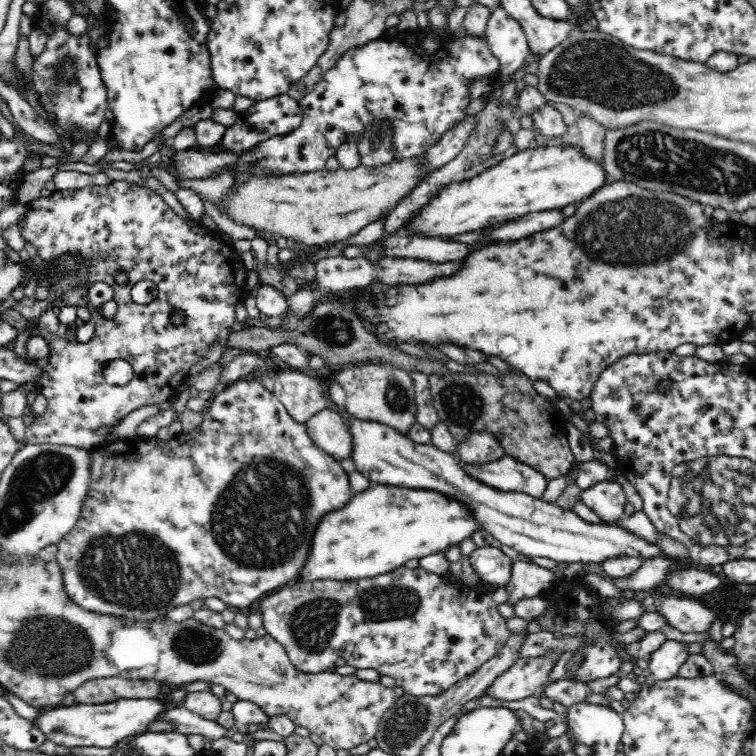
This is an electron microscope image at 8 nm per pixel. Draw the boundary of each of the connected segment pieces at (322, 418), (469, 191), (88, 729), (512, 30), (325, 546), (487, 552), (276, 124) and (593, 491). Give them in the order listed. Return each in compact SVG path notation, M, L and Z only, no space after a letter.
M324 409L305 422L306 432L314 446L322 449L336 461L350 459L352 441L344 419L335 411Z
M545 143L536 149L526 149L518 151L510 157L506 157L496 164L485 168L478 175L461 180L454 180L450 184L446 184L442 190L438 190L430 202L426 202L420 210L418 216L414 216L412 220L408 220L396 236L402 237L424 237L431 238L454 238L458 234L472 232L479 228L485 229L490 224L498 224L498 222L506 223L509 220L520 218L532 212L549 212L556 208L564 208L568 204L576 204L576 202L585 199L596 192L598 188L606 185L606 171L603 165L594 161L575 145L571 146L563 143Z
M118 698L114 702L104 704L62 705L42 710L41 716L35 720L37 727L58 746L97 746L112 748L124 738L138 736L148 732L148 726L157 721L168 708L166 699Z
M497 6L488 19L485 35L500 63L500 74L513 75L531 51L521 24Z
M371 484L363 491L353 492L350 500L336 512L328 512L316 526L310 556L306 566L296 574L296 582L307 583L315 580L351 581L367 579L392 572L412 558L424 558L434 552L445 551L452 544L460 544L464 538L472 537L480 530L476 519L468 513L466 505L447 497L444 493L428 489L413 489L383 484Z
M498 547L477 548L469 554L469 559L481 582L498 584L500 587L509 582L512 559Z
M281 94L274 98L261 100L252 103L248 109L237 114L236 123L225 130L219 148L228 152L242 152L242 150L250 149L263 140L289 133L299 128L301 123L302 109L299 103L288 95Z
M612 480L594 484L583 490L580 497L605 524L620 520L628 501L622 485Z

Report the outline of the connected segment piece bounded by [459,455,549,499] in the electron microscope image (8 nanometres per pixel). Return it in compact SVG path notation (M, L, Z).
M507 455L482 466L469 466L460 461L459 464L464 473L486 486L504 492L523 492L537 499L543 498L549 481L544 474L536 471L536 468Z

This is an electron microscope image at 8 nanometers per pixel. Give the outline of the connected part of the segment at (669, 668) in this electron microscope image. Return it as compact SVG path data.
M667 640L658 650L651 654L649 670L656 681L670 680L678 677L680 667L686 658L692 654L694 647Z

